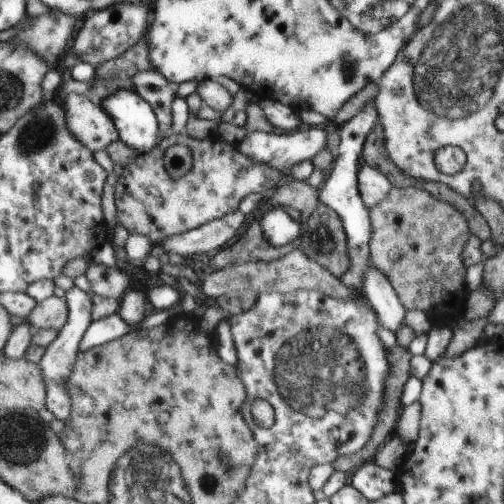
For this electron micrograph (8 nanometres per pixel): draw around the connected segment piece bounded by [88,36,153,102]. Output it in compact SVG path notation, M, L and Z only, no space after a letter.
M146 36L123 55L102 62L94 67L95 82L89 89L88 95L100 102L103 95L112 93L115 89L131 89L134 91L133 76L137 71L151 70L152 63L148 59L148 44Z

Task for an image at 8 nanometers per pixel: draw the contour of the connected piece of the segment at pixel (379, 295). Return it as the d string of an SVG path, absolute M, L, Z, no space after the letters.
M371 263L364 270L362 294L369 306L373 308L373 312L377 313L377 320L381 321L381 326L394 334L394 330L404 322L406 309L400 303L388 277Z

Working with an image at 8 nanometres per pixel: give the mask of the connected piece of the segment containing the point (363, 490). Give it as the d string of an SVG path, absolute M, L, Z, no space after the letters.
M374 461L361 463L351 473L349 484L368 501L380 499L383 495L397 491L393 473L376 465Z

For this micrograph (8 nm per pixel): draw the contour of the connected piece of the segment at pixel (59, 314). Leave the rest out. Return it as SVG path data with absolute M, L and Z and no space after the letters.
M51 295L32 308L31 314L27 316L27 321L32 328L53 329L58 331L67 318L66 302L64 297Z

